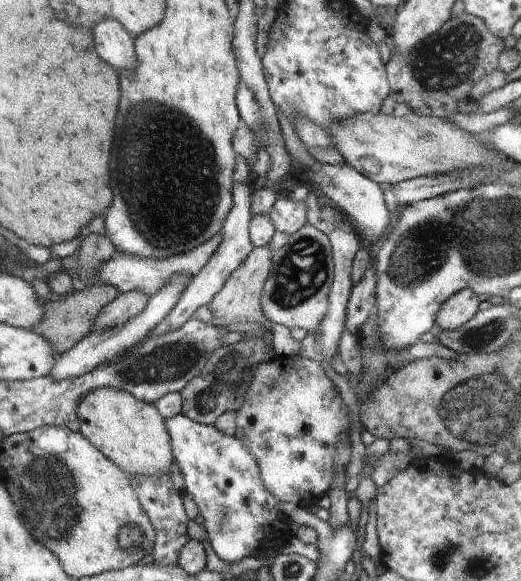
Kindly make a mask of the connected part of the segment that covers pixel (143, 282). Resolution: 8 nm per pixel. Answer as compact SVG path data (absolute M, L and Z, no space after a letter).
M223 231L216 233L217 237L213 237L213 241L207 240L199 247L192 249L189 252L183 252L164 258L142 258L139 256L130 256L121 254L115 259L109 260L100 267L100 279L103 283L116 286L122 294L123 292L143 292L147 297L153 295L163 284L167 283L168 279L177 274L185 274L193 277L197 275L208 264L208 261L215 255L216 249L223 243Z

